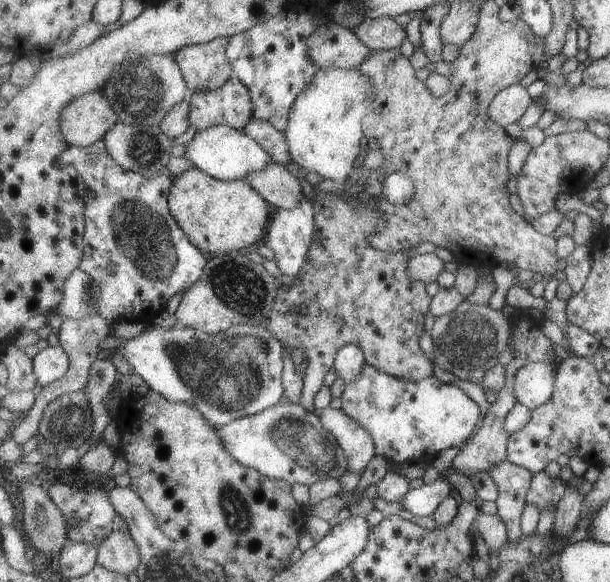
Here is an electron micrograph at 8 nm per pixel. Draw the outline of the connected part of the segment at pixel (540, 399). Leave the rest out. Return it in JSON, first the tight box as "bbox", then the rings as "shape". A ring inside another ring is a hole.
{"bbox":[515,362,558,411],"shape":[[[529,362],[515,377],[515,395],[531,411],[547,403],[555,393],[558,364]]]}

